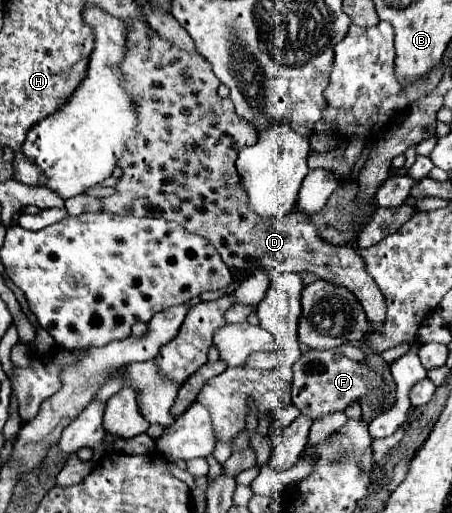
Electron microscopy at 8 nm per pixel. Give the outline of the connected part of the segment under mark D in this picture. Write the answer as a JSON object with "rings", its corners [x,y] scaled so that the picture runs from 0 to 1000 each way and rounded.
{"rings":[[[296,33],[283,45],[283,88],[265,135],[279,181],[305,197],[305,236],[314,232],[314,244],[305,244],[305,267],[288,275],[288,290],[279,290],[279,298],[270,298],[270,314],[261,314],[270,345],[252,361],[252,376],[221,388],[226,407],[261,419],[354,423],[385,431],[412,450],[438,454],[473,474],[491,509],[513,524],[544,528],[593,520],[615,532],[686,528],[708,544],[774,563],[810,606],[819,649],[845,645],[845,634],[854,630],[854,591],[832,548],[819,532],[810,532],[810,517],[783,481],[739,481],[721,474],[690,439],[686,419],[673,411],[650,407],[650,415],[637,415],[624,431],[580,431],[580,423],[562,423],[562,415],[544,407],[544,372],[531,361],[518,314],[527,294],[566,279],[571,263],[553,236],[535,236],[535,228],[527,228],[509,193],[482,189],[478,173],[487,158],[469,142],[469,127],[438,103],[412,103],[389,88],[376,88],[376,80],[350,72],[314,33]]]}

